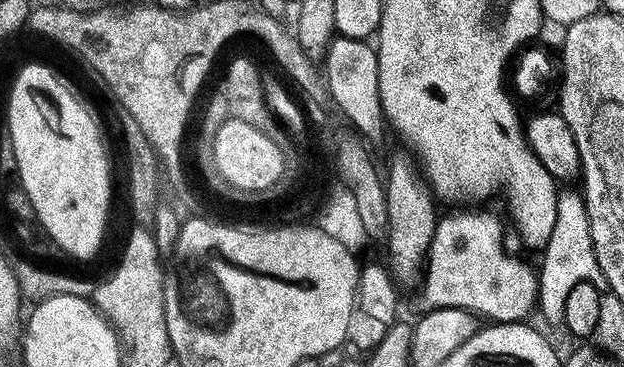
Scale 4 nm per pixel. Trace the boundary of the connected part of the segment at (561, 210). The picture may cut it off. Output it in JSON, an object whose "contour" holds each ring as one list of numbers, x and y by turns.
{"contour":[[561,189,557,193,554,229,541,254,542,262,537,271,537,309,548,323,556,326,563,323,567,297,576,284,590,282,602,292,608,290,606,278,594,252,589,214,586,212,583,195,577,189]]}

